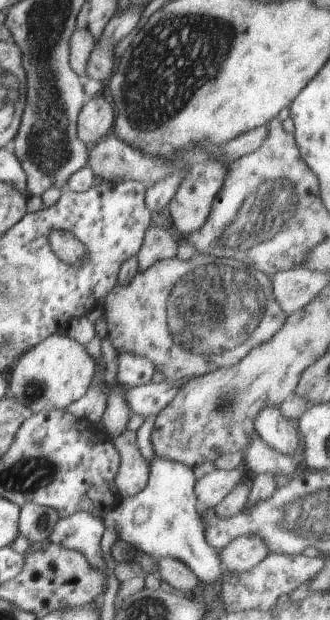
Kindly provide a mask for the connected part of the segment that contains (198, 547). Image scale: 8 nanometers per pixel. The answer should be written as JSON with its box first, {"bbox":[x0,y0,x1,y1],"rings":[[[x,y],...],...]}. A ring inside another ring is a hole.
{"bbox":[103,455,225,582],"rings":[[[157,455],[148,467],[147,486],[135,496],[120,499],[115,508],[103,516],[104,525],[116,530],[119,539],[149,554],[155,562],[165,557],[176,558],[184,562],[199,580],[219,582],[225,570],[219,551],[207,542],[205,536],[206,524],[195,496],[196,480],[192,468]]]}

